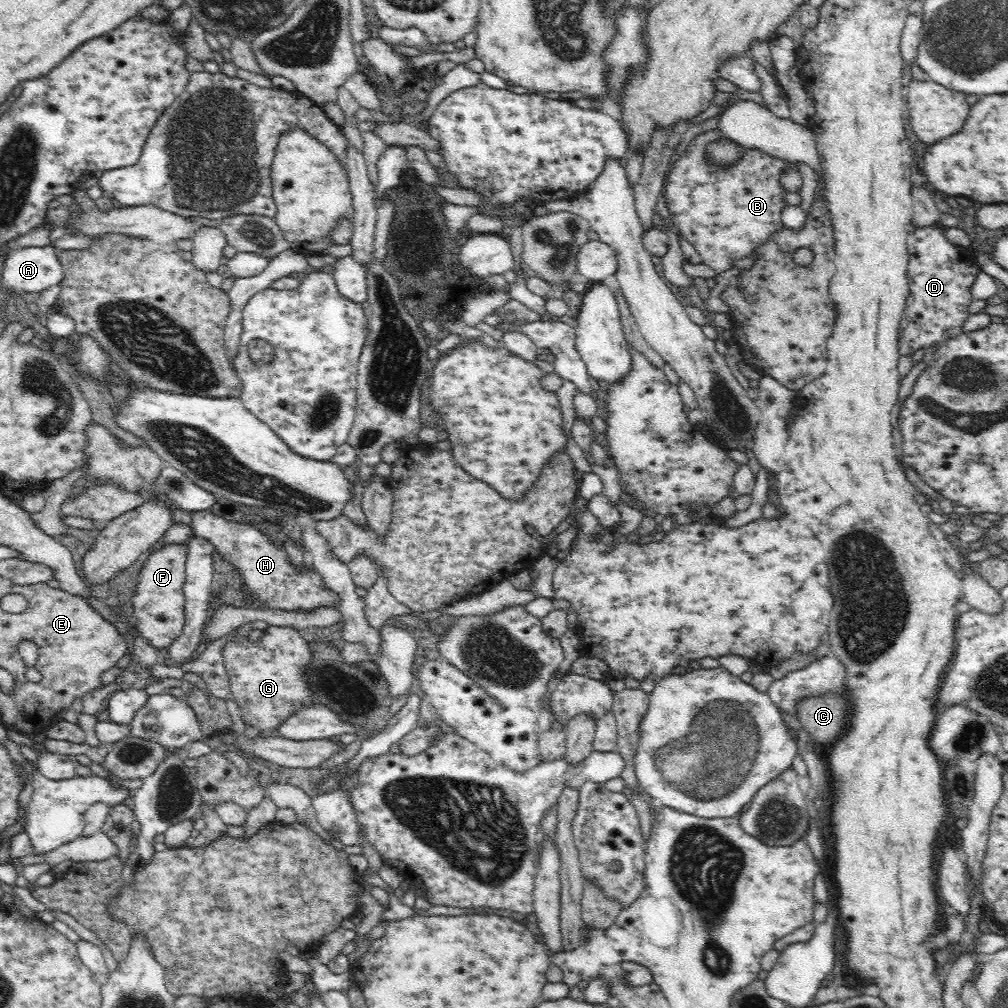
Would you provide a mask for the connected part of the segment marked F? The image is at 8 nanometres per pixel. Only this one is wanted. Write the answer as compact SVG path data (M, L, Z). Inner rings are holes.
M174 543L163 545L153 553L152 558L148 558L148 562L140 570L136 591L132 596L132 606L134 608L134 616L138 620L138 627L136 629L149 640L152 646L160 650L168 650L179 639L185 627L185 604L187 600L185 600L183 588L187 583L186 564L188 564L190 553L186 544Z

